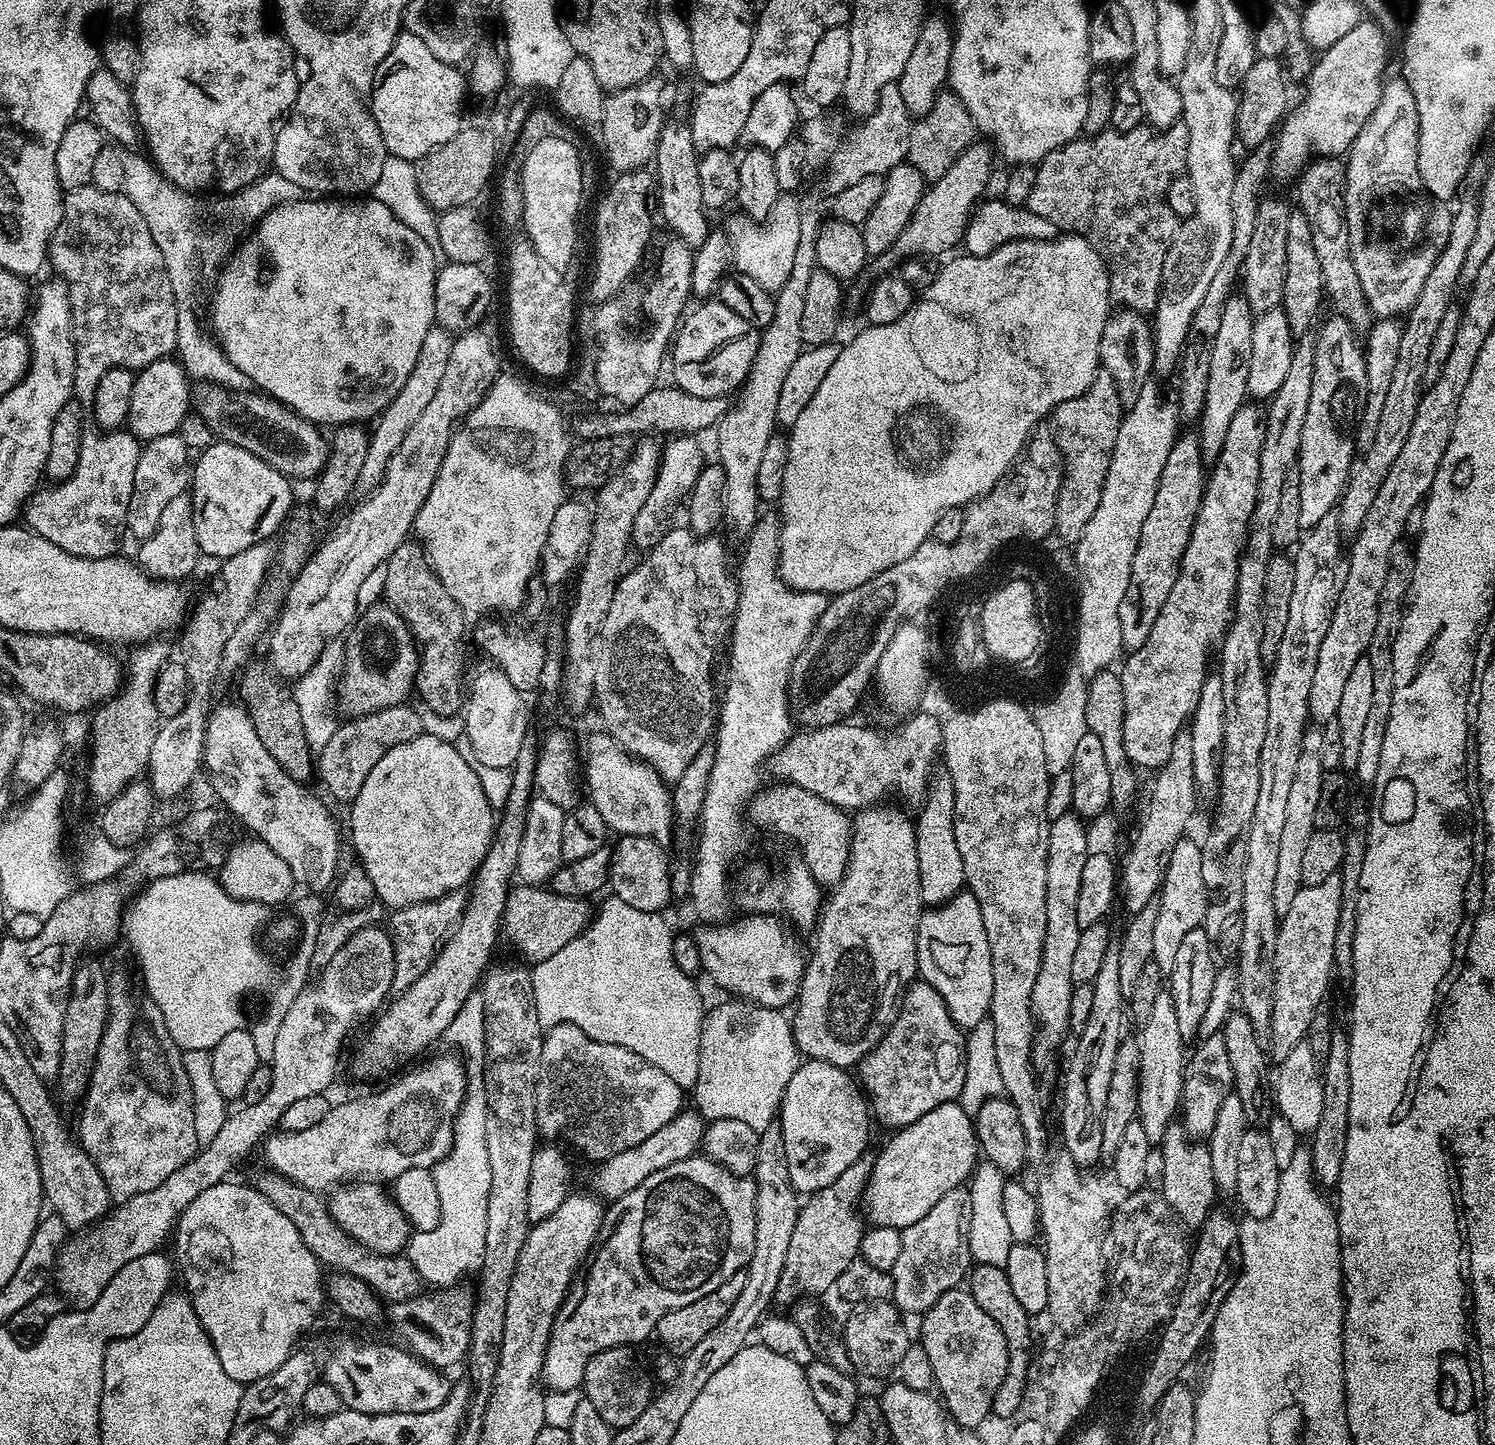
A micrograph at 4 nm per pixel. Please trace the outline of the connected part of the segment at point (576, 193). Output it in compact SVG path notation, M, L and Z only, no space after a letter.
M546 136L538 143L531 145L528 152L522 156L520 173L522 182L518 185L520 198L524 200L524 216L522 228L528 231L527 243L531 244L540 257L550 262L554 270L564 272L567 264L576 256L576 219L580 216L580 203L586 199L582 184L582 162L580 161L581 149L566 138Z

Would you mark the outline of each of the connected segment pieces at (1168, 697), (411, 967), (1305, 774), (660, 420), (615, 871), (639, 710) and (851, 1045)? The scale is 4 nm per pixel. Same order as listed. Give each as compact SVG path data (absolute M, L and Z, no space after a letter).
M1245 402L1240 407L1238 414L1230 422L1230 431L1226 434L1226 443L1222 446L1222 454L1218 454L1215 464L1211 465L1204 482L1204 497L1198 510L1198 518L1194 522L1194 530L1188 539L1188 545L1184 551L1184 557L1180 563L1180 573L1170 590L1170 598L1166 598L1166 606L1162 606L1162 614L1158 614L1158 622L1154 622L1154 630L1150 630L1150 638L1142 642L1142 646L1131 653L1132 656L1124 664L1124 669L1119 669L1118 675L1122 682L1122 698L1126 702L1126 718L1122 722L1122 746L1126 746L1126 758L1137 769L1151 768L1160 769L1167 759L1170 758L1170 750L1173 749L1175 736L1185 731L1186 725L1191 721L1199 694L1202 692L1204 677L1209 674L1208 651L1213 651L1214 646L1219 645L1224 639L1224 631L1228 629L1228 623L1232 621L1232 604L1236 600L1236 583L1238 582L1238 564L1240 555L1244 549L1244 543L1248 537L1248 529L1252 526L1252 515L1254 506L1258 502L1258 474L1260 470L1260 459L1262 458L1262 442L1264 438L1264 417L1261 405L1256 402Z
M463 891L448 892L437 900L427 900L395 909L386 923L386 931L392 941L392 987L403 990L411 986L419 975L432 964L441 944L462 920L466 903Z
M1316 726L1305 727L1304 737L1298 754L1298 770L1294 770L1294 782L1290 786L1290 799L1286 805L1286 819L1282 838L1278 842L1278 867L1274 881L1274 910L1277 917L1283 918L1286 910L1294 902L1298 890L1304 887L1302 882L1302 858L1306 851L1306 842L1316 833L1315 810L1321 797L1325 770L1322 766L1322 734Z
M655 386L642 402L627 405L620 412L592 412L589 416L580 416L576 420L577 437L580 440L594 438L610 438L611 436L639 437L641 434L656 434L652 432L672 432L668 434L698 434L700 430L708 431L719 423L730 407L727 397L698 397L688 395L680 388Z
M620 836L616 848L611 849L612 864L608 868L608 884L615 899L634 906L634 910L647 912L665 911L664 907L674 900L672 894L673 865L668 864L665 845L651 836Z
M687 526L669 527L655 541L652 553L637 568L629 567L620 577L614 590L614 598L610 602L610 610L606 610L606 618L602 618L602 630L594 645L598 655L594 666L595 707L600 707L600 716L605 720L608 735L614 737L618 746L630 756L635 756L650 765L666 782L675 782L686 774L686 766L694 762L694 758L709 743L714 732L714 717L718 712L718 692L712 689L712 667L716 664L716 651L720 643L725 643L732 630L732 619L736 616L736 603L740 593L737 581L728 573L728 556L724 553L724 544L719 535L696 536Z
M873 806L855 813L852 820L852 845L850 846L846 874L842 878L842 882L831 889L829 896L832 897L829 900L827 897L826 903L823 905L820 919L814 929L816 945L812 948L812 954L810 950L800 980L799 995L794 1004L796 1013L791 1013L790 1016L793 1040L801 1057L830 1062L830 1066L838 1066L845 1070L855 1069L860 1061L878 1046L878 1042L896 1021L896 1013L900 1011L900 1001L905 988L913 983L918 976L916 970L916 931L920 925L922 905L920 903L920 879L918 878L918 854L916 853L916 826L911 815L908 817L906 813L899 812L896 808L886 807L888 806Z

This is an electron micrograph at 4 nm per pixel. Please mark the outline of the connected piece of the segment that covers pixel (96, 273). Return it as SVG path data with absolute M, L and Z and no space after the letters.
M88 185L86 187L76 187L69 189L64 196L63 217L61 218L58 229L51 236L51 242L48 245L48 262L53 266L53 272L59 279L68 286L68 301L72 311L72 340L76 344L76 361L74 362L74 386L72 395L77 400L90 402L94 398L94 390L98 390L98 382L106 370L115 368L131 368L139 370L150 366L150 362L169 359L176 352L178 310L176 309L177 300L171 287L170 279L164 264L164 257L158 246L154 243L150 228L141 212L136 209L132 200L119 191L98 190L97 187Z

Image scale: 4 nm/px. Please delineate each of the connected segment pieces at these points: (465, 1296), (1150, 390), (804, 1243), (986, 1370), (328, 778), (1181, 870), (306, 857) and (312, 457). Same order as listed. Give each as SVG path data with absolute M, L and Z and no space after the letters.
M441 1287L430 1291L429 1296L417 1294L410 1300L397 1300L386 1312L386 1320L388 1316L393 1334L401 1340L397 1341L410 1350L417 1360L437 1370L445 1370L459 1360L461 1363L468 1354L474 1296L469 1289L467 1292L462 1287Z
M1149 382L1142 386L1142 394L1125 411L1118 426L1118 442L1114 442L1114 454L1110 458L1110 470L1106 470L1106 482L1102 486L1102 498L1094 518L1086 522L1082 538L1074 545L1075 573L1078 577L1078 607L1083 615L1083 627L1080 628L1079 665L1086 677L1091 678L1097 672L1103 672L1119 652L1122 652L1122 630L1118 622L1118 606L1122 606L1122 594L1130 586L1130 566L1134 562L1134 550L1138 550L1138 538L1142 534L1142 522L1154 506L1154 493L1158 490L1158 478L1162 478L1162 466L1166 466L1166 454L1174 446L1178 429L1182 424L1180 410L1175 399L1167 400L1162 393Z
M862 1158L854 1166L846 1166L830 1186L811 1193L801 1203L790 1247L786 1249L786 1266L778 1282L775 1303L791 1305L801 1297L816 1298L819 1292L835 1289L836 1280L860 1255L860 1243L866 1231L862 1219L862 1201L873 1161Z
M964 1286L942 1294L921 1320L918 1344L930 1358L935 1387L944 1391L942 1404L947 1415L961 1428L979 1429L979 1424L992 1416L992 1403L1008 1369L1008 1347L998 1322L974 1302Z
M403 703L380 708L377 712L365 716L345 719L337 727L330 742L326 742L326 746L322 746L318 754L318 780L320 776L321 782L328 787L330 795L345 796L345 798L356 796L358 790L362 790L362 782L366 782L370 770L378 766L382 754L386 754L402 742L410 742L414 738L425 735L423 718L414 709L408 707L407 703Z
M1183 838L1177 841L1176 845L1169 853L1167 863L1164 866L1163 884L1158 891L1158 919L1154 922L1154 954L1152 955L1152 964L1160 967L1164 974L1171 974L1174 970L1174 958L1178 958L1178 949L1180 943L1186 939L1186 934L1190 930L1201 927L1206 914L1206 882L1202 882L1202 850L1197 841Z
M217 703L215 707L211 709L208 718L206 734L204 735L204 759L202 764L205 769L209 768L209 770L212 771L212 776L216 779L216 792L220 795L221 802L224 803L254 835L260 836L261 842L264 843L261 845L263 845L267 851L278 854L278 858L282 858L282 862L286 862L286 866L290 866L290 874L297 885L305 884L308 890L316 894L323 893L323 888L325 888L325 890L331 889L334 884L334 879L338 874L336 863L340 860L340 832L336 829L336 820L332 817L331 810L308 789L308 786L305 786L299 780L290 778L290 774L286 774L286 770L282 770L282 766L278 766L278 762L274 762L274 757L266 751L266 746L262 746L262 742L258 739L258 730L254 730L254 722L248 717L248 711L246 711L243 706L239 703L219 704L220 703Z
M200 382L192 389L192 403L195 415L210 426L213 437L217 441L234 446L242 446L242 450L250 450L250 454L258 454L262 462L274 466L282 475L289 478L297 476L300 480L311 481L319 476L327 465L330 440L327 435L323 436L321 429L313 424L311 420L302 418L292 408L288 408L281 400L276 400L259 390L232 391L215 383Z

